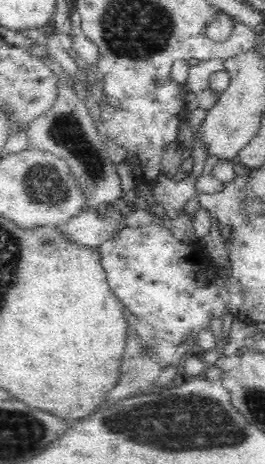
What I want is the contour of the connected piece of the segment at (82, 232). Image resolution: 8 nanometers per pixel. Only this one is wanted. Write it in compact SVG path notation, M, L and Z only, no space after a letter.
M114 204L103 214L96 210L82 210L64 223L60 230L73 243L98 249L126 226L127 216L122 216L122 212Z

